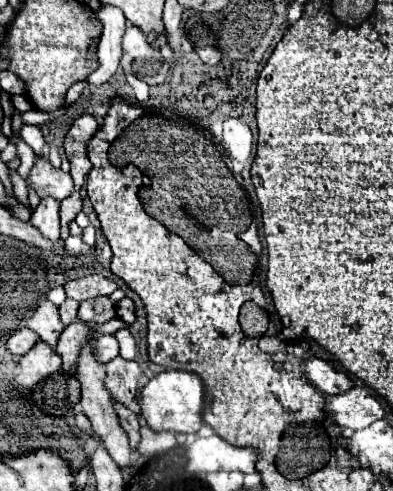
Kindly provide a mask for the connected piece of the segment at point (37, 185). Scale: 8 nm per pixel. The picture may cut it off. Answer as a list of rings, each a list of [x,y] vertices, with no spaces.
[[[40,156],[34,162],[26,182],[28,182],[28,190],[32,188],[40,198],[50,196],[56,198],[58,202],[62,202],[74,192],[72,176],[62,168],[54,168],[46,156]]]

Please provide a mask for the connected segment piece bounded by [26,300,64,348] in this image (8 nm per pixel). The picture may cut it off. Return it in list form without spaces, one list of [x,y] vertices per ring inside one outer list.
[[[44,300],[36,312],[32,314],[32,318],[26,324],[30,330],[34,330],[46,344],[50,344],[52,348],[56,346],[56,340],[60,336],[60,332],[64,330],[64,324],[58,320],[58,306],[54,306],[52,302]]]

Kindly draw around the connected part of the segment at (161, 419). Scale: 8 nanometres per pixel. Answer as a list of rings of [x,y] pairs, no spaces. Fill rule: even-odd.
[[[166,370],[154,376],[142,390],[140,390],[140,418],[152,430],[170,430],[170,432],[198,432],[202,422],[204,410],[204,384],[192,372],[182,370]]]

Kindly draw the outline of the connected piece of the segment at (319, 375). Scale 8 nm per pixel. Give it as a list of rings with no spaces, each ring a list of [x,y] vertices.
[[[308,358],[308,360],[304,360],[302,368],[304,368],[306,380],[312,386],[316,386],[322,394],[332,396],[332,394],[340,394],[340,392],[346,392],[352,388],[348,374],[342,370],[336,370],[332,364],[328,364],[324,360]]]

